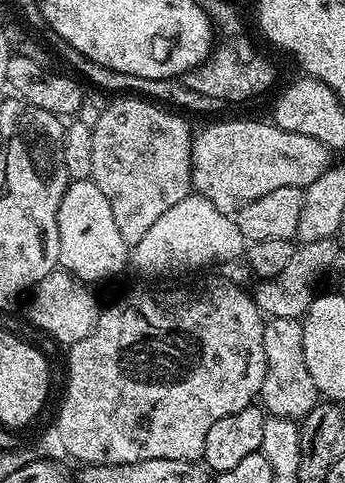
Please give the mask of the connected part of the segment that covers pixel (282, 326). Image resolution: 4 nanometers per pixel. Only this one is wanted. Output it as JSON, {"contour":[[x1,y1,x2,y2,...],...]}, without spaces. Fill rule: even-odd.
{"contour":[[267,318,263,324,263,339,267,371,258,401,272,418,301,420,321,402,317,384,313,384,313,376,309,376,309,368,305,364,303,323,298,318]]}

